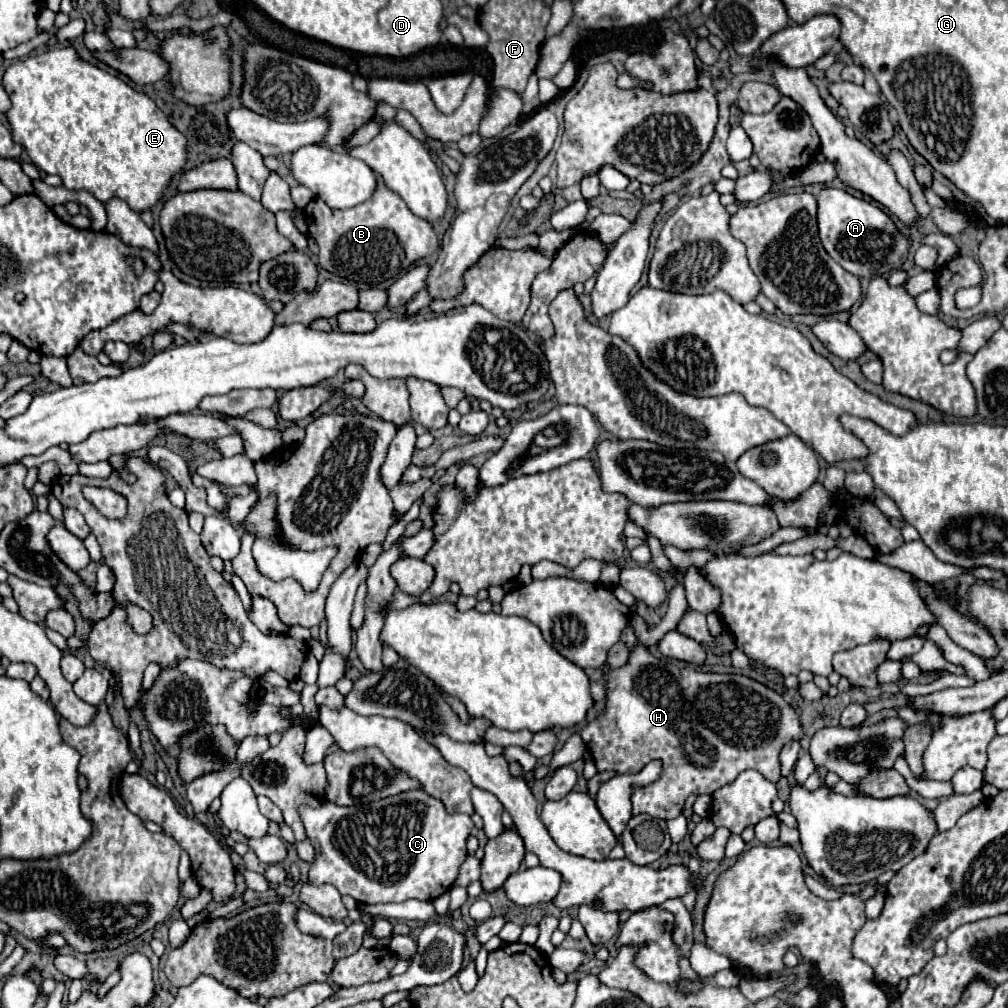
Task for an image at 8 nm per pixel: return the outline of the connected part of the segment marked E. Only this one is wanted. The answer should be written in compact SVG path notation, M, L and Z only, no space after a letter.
M66 46L66 48L54 48L54 50L48 50L44 54L38 54L38 56L30 56L26 60L20 60L16 64L12 64L4 76L2 76L2 86L6 90L6 94L10 96L10 110L6 112L6 118L10 122L10 132L12 132L12 140L22 144L32 160L32 164L36 164L40 170L44 170L46 174L56 174L62 178L64 186L70 188L70 190L88 190L92 196L96 196L100 202L106 202L108 198L120 198L124 200L134 212L142 212L142 210L150 210L158 200L160 196L164 194L170 178L180 172L186 164L186 138L184 134L180 134L166 118L166 114L156 106L156 102L152 98L148 98L146 94L142 92L136 92L134 88L130 88L124 80L120 80L118 76L112 76L110 72L106 70L100 70L96 66L92 66L90 62L82 60L76 50L72 46Z

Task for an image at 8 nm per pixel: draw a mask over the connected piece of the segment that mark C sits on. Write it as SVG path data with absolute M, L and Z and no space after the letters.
M408 790L364 806L336 806L324 802L314 808L302 804L298 808L308 840L316 856L310 864L310 884L332 884L342 896L352 896L360 904L386 904L404 900L434 900L448 892L456 880L458 868L466 858L466 840L474 828L468 814L448 814L444 804L424 790Z

